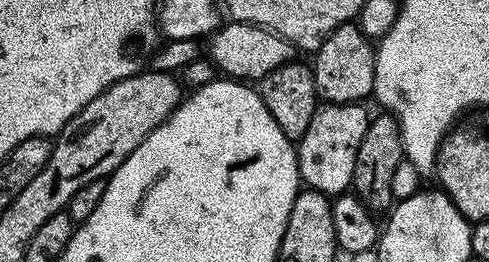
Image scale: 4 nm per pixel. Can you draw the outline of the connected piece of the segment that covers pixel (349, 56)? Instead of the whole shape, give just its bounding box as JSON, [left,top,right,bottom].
[311,22,376,103]

